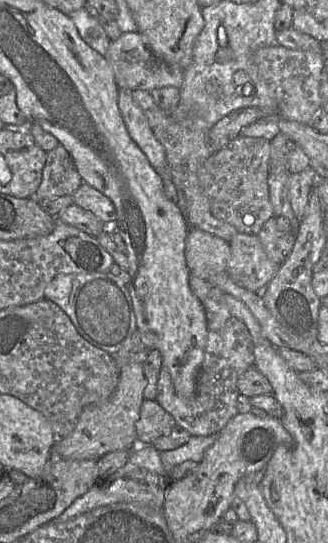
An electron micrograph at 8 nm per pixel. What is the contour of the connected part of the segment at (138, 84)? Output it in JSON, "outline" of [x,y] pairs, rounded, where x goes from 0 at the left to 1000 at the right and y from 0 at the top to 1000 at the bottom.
{"outline":[[[421,57],[378,59],[363,70],[338,74],[317,105],[341,123],[360,162],[384,162],[402,168],[427,164],[454,169],[503,158],[546,162],[561,144],[561,127],[509,118],[476,105]]]}

